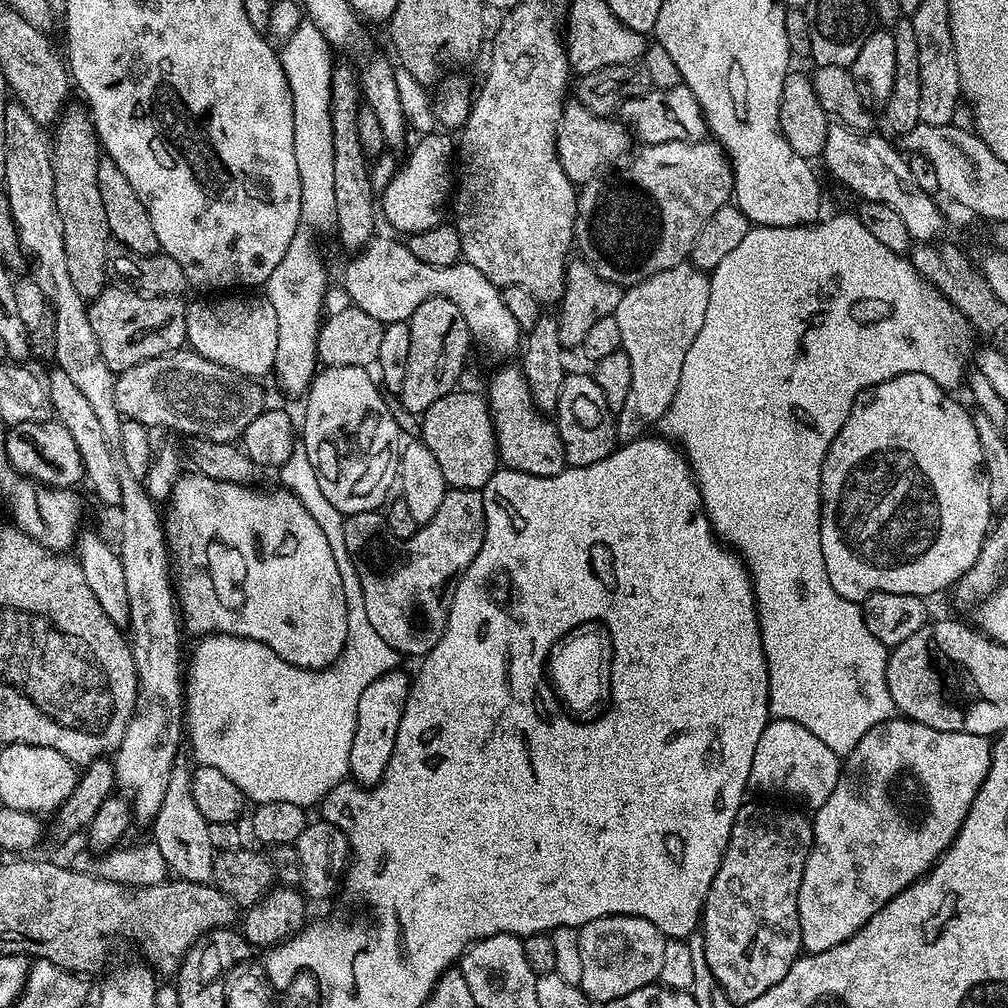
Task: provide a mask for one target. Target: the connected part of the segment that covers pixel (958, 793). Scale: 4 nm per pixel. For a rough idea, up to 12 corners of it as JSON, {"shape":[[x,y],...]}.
{"shape":[[893,718],[815,809],[798,890],[830,950],[960,833],[987,736]]}

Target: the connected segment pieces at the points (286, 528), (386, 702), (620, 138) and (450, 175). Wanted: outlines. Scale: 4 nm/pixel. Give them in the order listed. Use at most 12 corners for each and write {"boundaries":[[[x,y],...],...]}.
{"boundaries":[[[295,494],[176,508],[174,592],[203,638],[296,668],[348,637],[342,574]],[[410,676],[374,678],[358,698],[348,771],[379,782],[394,742]],[[565,103],[556,153],[573,184],[629,155],[612,118]],[[421,135],[380,194],[403,234],[441,223],[454,190],[454,140]]]}

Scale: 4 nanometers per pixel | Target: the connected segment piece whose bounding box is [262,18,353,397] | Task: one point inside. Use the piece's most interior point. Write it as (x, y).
(296, 289)

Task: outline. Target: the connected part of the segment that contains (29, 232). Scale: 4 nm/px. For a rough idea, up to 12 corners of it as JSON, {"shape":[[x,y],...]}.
{"shape":[[6,110],[3,191],[54,319],[55,367],[110,445],[116,376],[66,266],[47,131]]}

